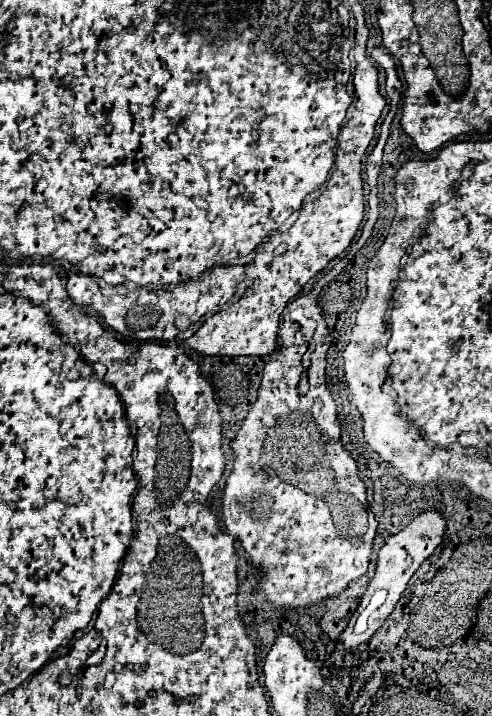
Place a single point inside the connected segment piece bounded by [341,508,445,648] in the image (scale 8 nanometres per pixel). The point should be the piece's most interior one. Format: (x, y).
(403, 553)

